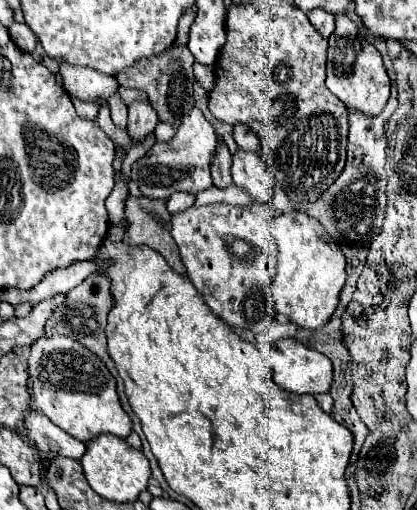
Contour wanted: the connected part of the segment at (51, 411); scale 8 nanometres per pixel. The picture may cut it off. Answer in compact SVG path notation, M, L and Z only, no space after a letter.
M43 336L35 340L29 352L29 384L35 408L85 444L99 434L115 434L119 438L131 434L131 418L119 404L115 378L105 364L77 340L67 336Z

